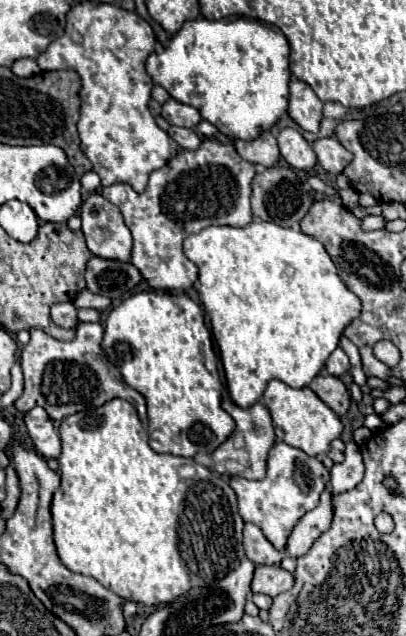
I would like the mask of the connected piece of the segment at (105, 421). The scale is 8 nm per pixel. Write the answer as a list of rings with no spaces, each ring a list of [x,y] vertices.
[[[115,398],[115,400],[105,402],[99,408],[83,410],[83,412],[77,412],[77,414],[65,418],[59,426],[59,436],[61,436],[61,444],[63,444],[63,452],[61,452],[61,458],[59,458],[61,488],[53,496],[51,514],[53,514],[53,532],[55,532],[57,554],[59,554],[61,562],[71,572],[95,578],[99,584],[103,584],[105,588],[109,588],[111,592],[115,592],[117,596],[121,596],[125,600],[133,600],[133,602],[143,604],[143,606],[159,606],[159,604],[173,602],[177,596],[185,594],[189,588],[215,584],[225,574],[229,574],[233,568],[237,568],[237,564],[243,560],[245,548],[243,548],[243,542],[241,542],[243,540],[241,532],[243,532],[245,524],[239,516],[237,496],[231,490],[231,486],[219,474],[213,474],[209,468],[199,466],[191,458],[179,458],[179,456],[171,456],[171,454],[157,454],[155,450],[151,450],[149,444],[147,444],[149,436],[139,422],[137,410],[127,400]]]

